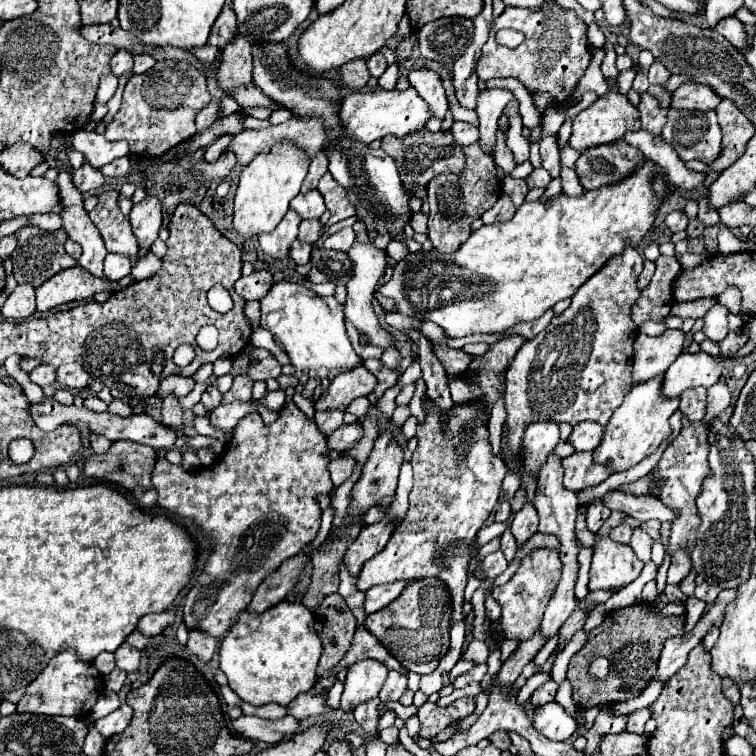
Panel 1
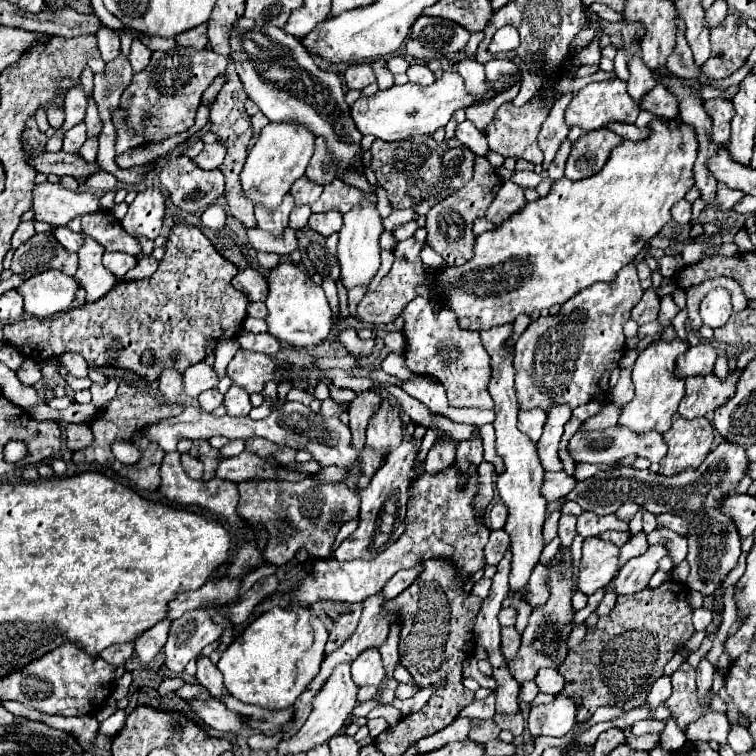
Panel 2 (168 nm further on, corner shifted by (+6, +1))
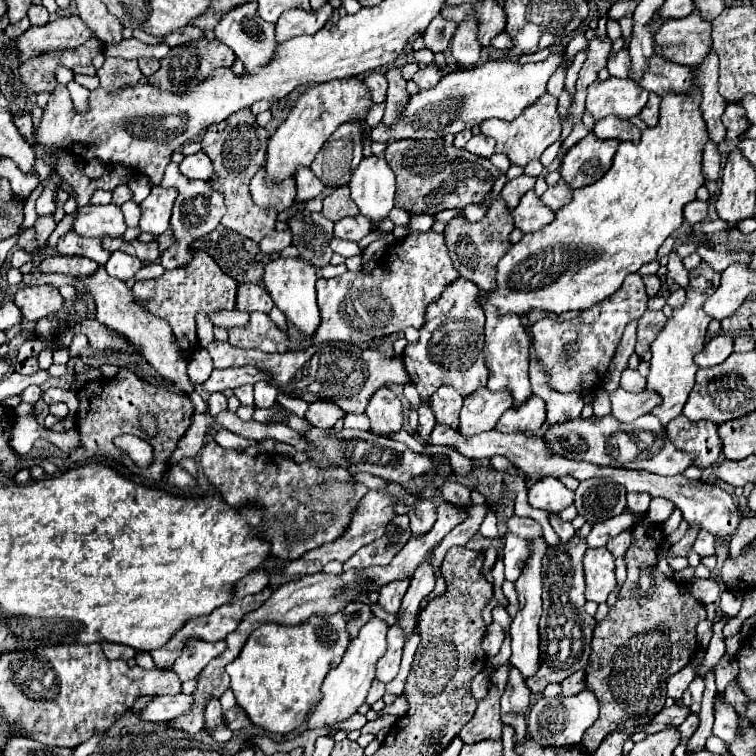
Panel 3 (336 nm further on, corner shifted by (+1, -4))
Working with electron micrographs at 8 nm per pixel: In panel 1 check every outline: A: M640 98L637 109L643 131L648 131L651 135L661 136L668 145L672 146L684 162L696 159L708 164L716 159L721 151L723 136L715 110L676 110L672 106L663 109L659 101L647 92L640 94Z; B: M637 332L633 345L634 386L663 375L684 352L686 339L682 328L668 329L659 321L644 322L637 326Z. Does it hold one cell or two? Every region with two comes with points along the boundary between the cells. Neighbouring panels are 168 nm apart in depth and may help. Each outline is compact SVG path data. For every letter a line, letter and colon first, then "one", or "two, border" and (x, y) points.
A: two, border (667, 109), (664, 123), (661, 136)
B: two, border (667, 328), (656, 335), (638, 333)

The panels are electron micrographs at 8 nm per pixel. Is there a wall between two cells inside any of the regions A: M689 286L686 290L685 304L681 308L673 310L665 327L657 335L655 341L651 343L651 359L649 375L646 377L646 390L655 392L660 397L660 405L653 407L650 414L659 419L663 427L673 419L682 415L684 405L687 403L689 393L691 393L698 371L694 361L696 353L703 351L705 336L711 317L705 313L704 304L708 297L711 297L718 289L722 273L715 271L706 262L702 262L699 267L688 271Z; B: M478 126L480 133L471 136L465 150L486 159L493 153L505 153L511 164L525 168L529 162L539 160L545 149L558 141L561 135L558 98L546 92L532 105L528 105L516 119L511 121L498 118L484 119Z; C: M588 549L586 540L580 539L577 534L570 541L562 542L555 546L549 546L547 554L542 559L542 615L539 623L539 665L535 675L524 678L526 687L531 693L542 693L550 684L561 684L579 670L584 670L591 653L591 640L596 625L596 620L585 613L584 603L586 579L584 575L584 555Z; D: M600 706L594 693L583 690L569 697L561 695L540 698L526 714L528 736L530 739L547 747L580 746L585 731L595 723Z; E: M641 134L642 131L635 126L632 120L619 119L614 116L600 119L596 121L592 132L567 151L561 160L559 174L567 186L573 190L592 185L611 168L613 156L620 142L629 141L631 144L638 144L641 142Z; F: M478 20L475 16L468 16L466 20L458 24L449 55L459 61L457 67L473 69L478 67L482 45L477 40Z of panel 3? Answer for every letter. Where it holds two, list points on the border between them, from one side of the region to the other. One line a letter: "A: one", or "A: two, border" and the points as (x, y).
A: one
B: two, border (480, 133), (487, 134), (494, 140), (494, 152)
C: one
D: one
E: two, border (592, 131), (599, 138), (615, 138), (619, 142)
F: one

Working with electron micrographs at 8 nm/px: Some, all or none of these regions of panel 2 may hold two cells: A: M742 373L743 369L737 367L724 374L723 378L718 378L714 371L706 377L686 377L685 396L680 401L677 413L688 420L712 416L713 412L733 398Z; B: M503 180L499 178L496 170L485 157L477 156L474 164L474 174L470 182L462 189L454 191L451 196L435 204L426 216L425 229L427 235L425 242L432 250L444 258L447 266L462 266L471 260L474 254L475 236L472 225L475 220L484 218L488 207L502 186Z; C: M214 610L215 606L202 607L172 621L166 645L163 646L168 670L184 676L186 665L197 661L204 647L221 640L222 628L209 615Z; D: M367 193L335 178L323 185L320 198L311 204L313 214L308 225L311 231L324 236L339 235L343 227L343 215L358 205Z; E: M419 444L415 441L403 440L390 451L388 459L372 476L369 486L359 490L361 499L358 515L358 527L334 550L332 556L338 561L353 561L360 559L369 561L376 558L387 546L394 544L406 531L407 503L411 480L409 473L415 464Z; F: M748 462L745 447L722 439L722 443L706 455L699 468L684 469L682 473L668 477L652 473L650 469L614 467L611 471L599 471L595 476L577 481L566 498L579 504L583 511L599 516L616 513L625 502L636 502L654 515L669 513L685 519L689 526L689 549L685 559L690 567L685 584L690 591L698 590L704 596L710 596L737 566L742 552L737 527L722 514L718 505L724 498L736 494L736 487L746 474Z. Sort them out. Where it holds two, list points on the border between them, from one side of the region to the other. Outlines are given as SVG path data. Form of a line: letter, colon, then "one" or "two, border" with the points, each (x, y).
A: one
B: one
C: one
D: two, border (313, 213), (337, 210), (342, 215)
E: one
F: one

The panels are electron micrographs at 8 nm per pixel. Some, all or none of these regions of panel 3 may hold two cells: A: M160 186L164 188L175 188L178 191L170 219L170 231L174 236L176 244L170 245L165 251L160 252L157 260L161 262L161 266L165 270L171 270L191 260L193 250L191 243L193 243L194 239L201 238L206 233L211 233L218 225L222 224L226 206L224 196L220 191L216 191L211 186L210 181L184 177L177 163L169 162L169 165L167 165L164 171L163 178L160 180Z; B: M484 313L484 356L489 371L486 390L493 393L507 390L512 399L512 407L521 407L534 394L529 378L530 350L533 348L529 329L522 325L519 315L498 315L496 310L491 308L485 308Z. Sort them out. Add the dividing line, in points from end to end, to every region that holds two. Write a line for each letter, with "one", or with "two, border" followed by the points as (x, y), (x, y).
A: one
B: one

